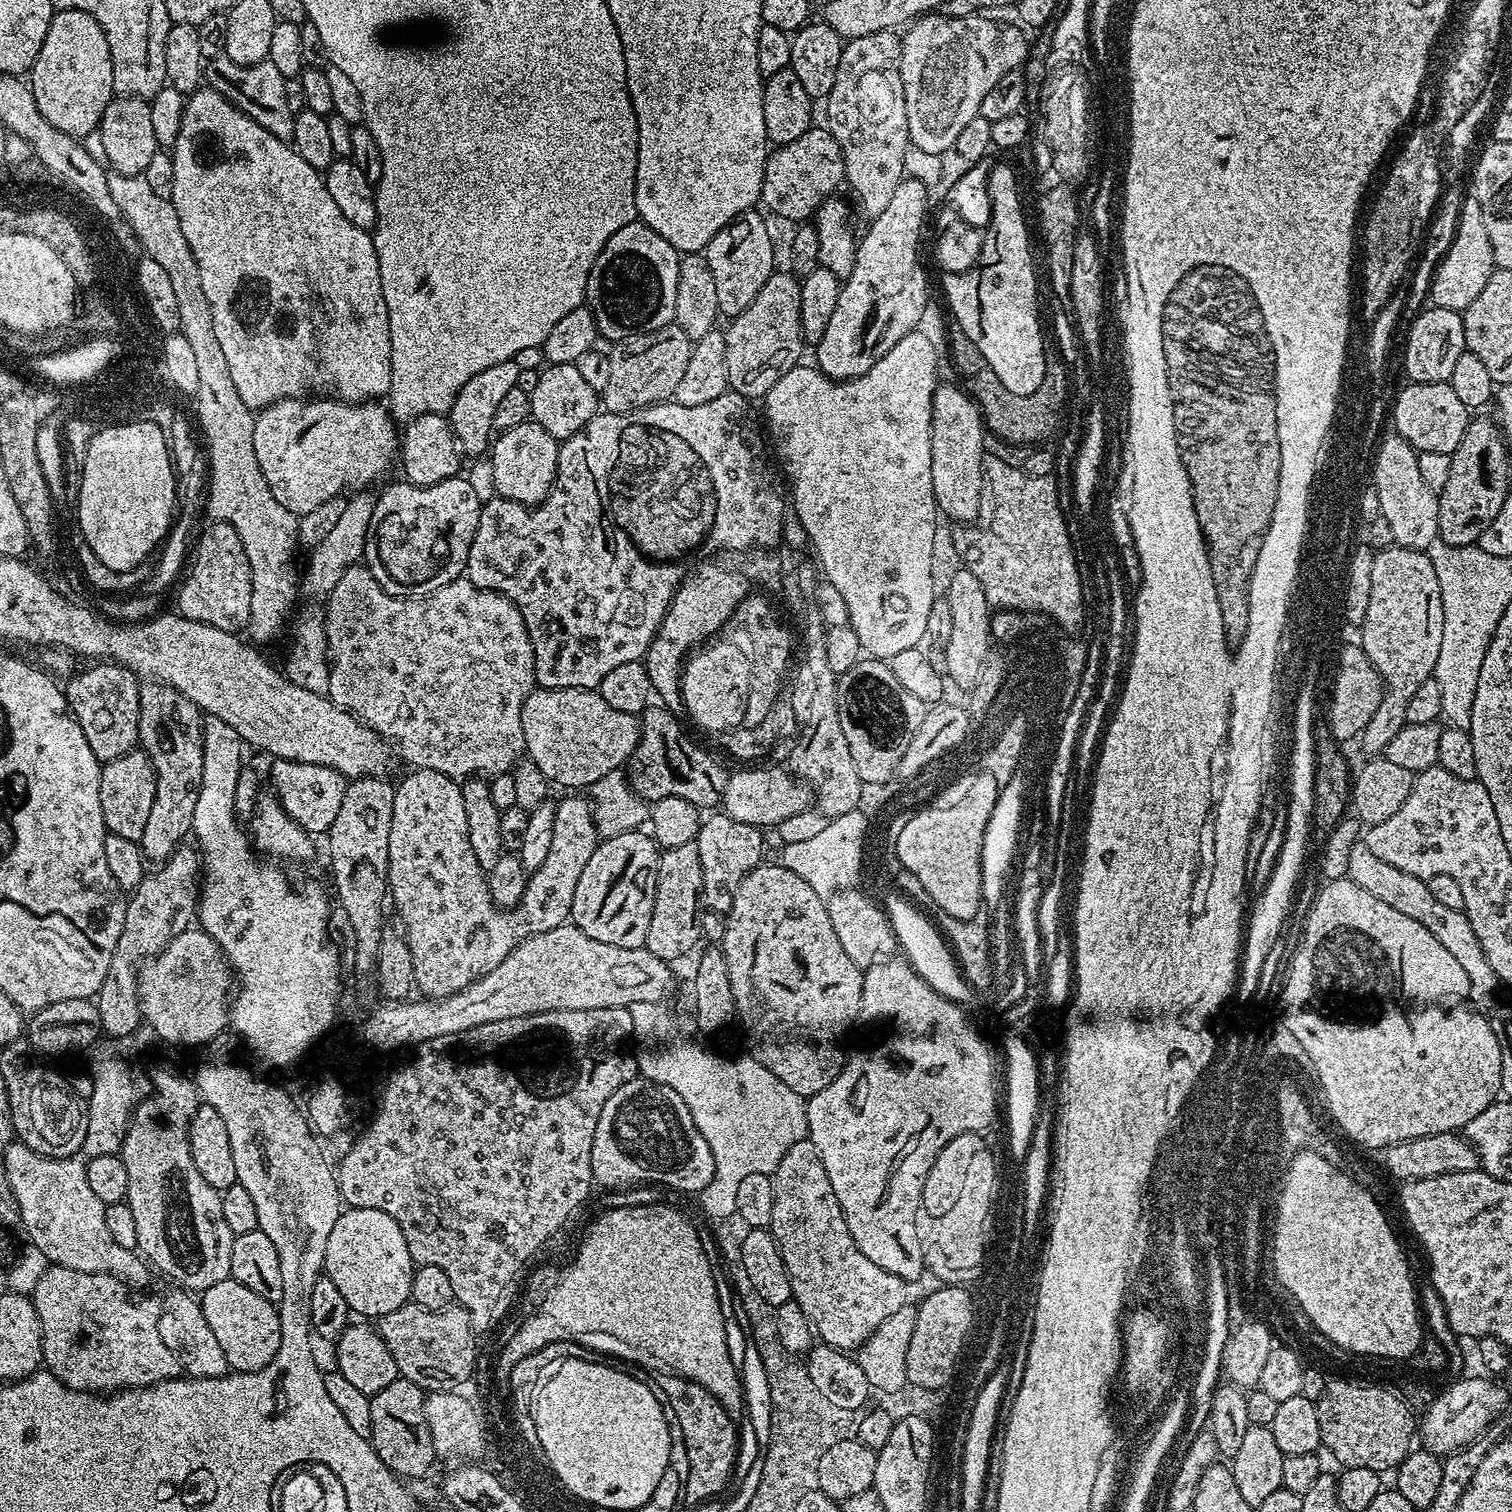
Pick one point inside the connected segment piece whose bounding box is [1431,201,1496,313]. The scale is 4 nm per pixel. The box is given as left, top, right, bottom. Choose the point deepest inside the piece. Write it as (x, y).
(1463, 272)

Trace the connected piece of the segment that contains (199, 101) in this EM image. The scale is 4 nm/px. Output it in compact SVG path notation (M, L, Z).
M201 86L191 93L184 101L184 113L182 114L182 130L178 130L178 138L175 144L171 145L172 152L172 192L170 199L174 210L178 214L178 226L182 226L182 238L190 246L194 254L194 262L198 262L198 275L202 278L202 290L206 294L206 302L210 302L210 318L214 318L214 334L218 337L218 346L222 349L222 354L226 358L226 363L230 369L230 378L234 382L235 389L238 390L238 398L253 410L269 408L271 404L277 404L279 400L291 400L293 398L308 398L315 394L320 398L335 398L343 400L346 404L362 404L365 402L376 402L381 398L387 397L388 391L392 388L392 351L390 350L390 318L386 310L386 302L382 294L382 274L378 266L378 254L372 241L372 232L354 226L354 222L349 222L342 210L338 210L338 202L330 198L330 190L326 190L321 169L310 166L310 162L305 162L302 154L298 154L291 143L285 140L279 140L276 136L270 134L262 126L258 126L241 108L235 108L220 92L215 92L212 88Z

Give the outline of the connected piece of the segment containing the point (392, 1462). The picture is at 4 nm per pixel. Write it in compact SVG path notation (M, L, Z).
M398 1378L390 1382L390 1386L382 1386L382 1390L370 1397L372 1448L378 1454L378 1458L382 1458L386 1467L400 1478L427 1477L432 1463L437 1463L438 1460L434 1442L430 1438L430 1426L426 1422L425 1395L424 1389L419 1388L414 1382Z

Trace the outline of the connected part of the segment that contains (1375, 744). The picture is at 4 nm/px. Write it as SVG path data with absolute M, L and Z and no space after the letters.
M1393 546L1377 551L1370 566L1370 602L1363 624L1359 625L1359 647L1380 673L1386 691L1374 718L1357 736L1342 742L1344 759L1349 762L1375 760L1390 746L1390 738L1405 728L1406 702L1422 682L1433 679L1438 650L1442 650L1442 590L1427 551Z

